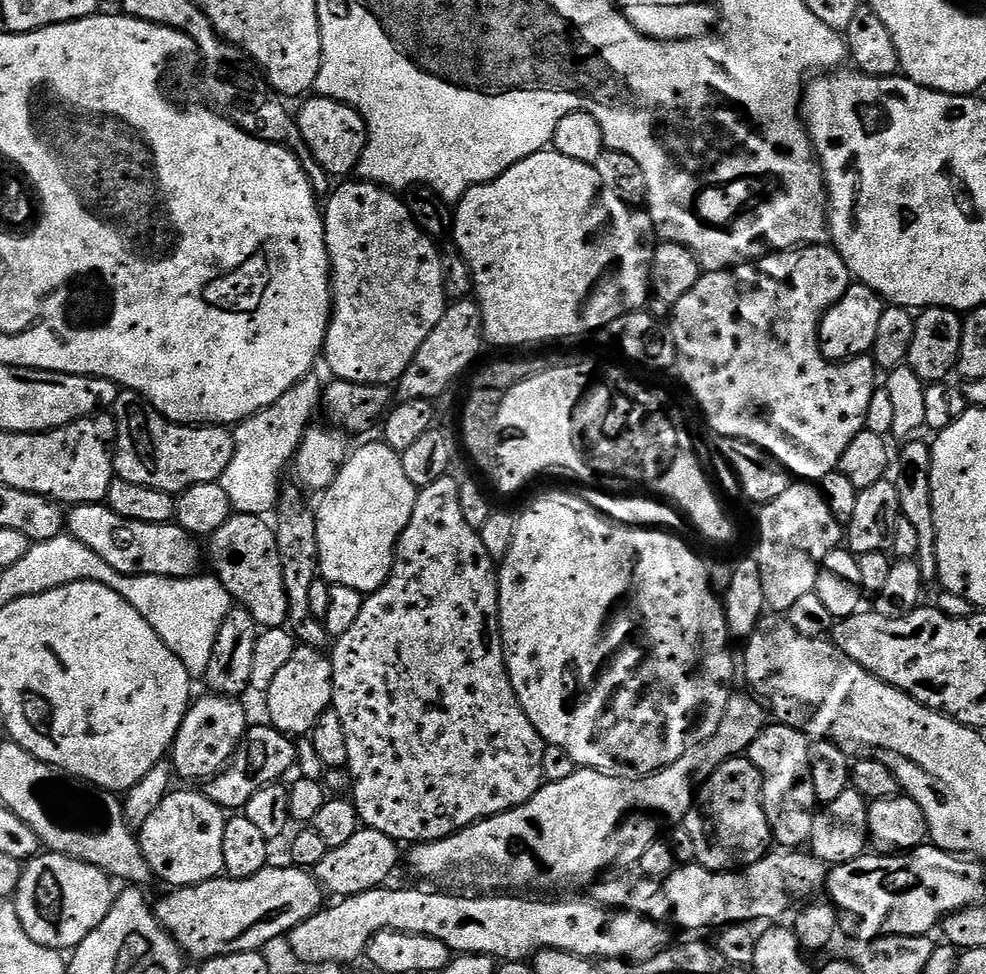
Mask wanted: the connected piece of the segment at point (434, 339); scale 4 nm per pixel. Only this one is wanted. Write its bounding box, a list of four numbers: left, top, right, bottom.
[395,298,485,401]

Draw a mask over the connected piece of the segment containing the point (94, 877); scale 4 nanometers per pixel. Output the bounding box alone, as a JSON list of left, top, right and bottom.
[14,850,114,950]

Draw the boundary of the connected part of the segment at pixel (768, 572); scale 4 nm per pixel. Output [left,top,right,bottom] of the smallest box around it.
[754,482,842,614]

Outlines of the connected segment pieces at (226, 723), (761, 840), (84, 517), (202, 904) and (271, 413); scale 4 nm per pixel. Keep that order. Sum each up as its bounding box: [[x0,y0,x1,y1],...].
[[170,694,250,782],[694,755,774,862],[66,502,200,578],[154,868,326,957],[218,384,318,517]]

